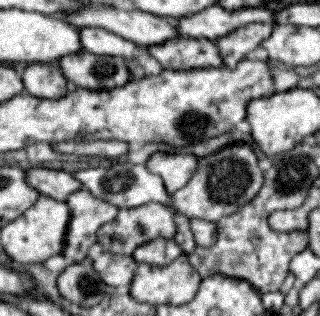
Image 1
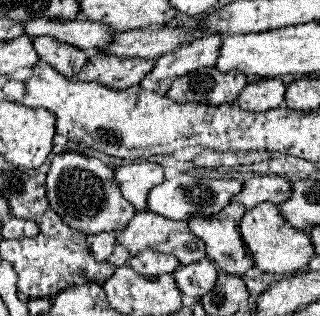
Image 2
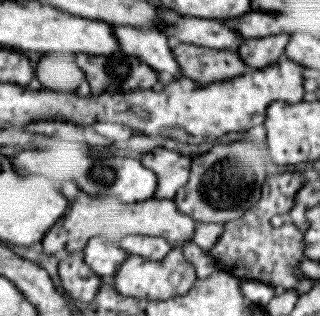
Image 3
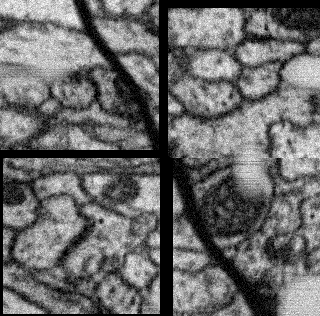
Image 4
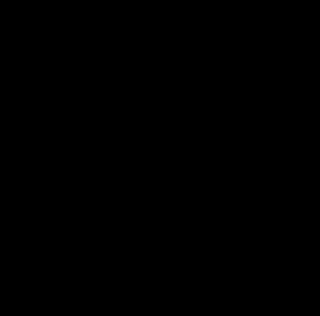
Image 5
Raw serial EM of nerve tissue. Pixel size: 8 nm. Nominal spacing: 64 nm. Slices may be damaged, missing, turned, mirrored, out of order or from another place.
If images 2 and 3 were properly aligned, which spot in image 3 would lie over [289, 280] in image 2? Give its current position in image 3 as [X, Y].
[15, 254]

